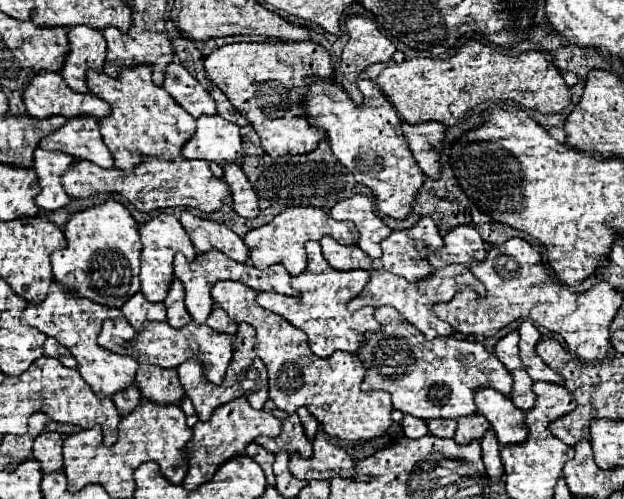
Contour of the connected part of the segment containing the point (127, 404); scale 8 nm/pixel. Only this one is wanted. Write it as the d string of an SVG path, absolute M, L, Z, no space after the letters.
M135 385L121 393L115 393L115 397L113 397L113 403L117 405L121 415L129 415L129 411L133 411L139 405L139 401L141 401L141 393Z

